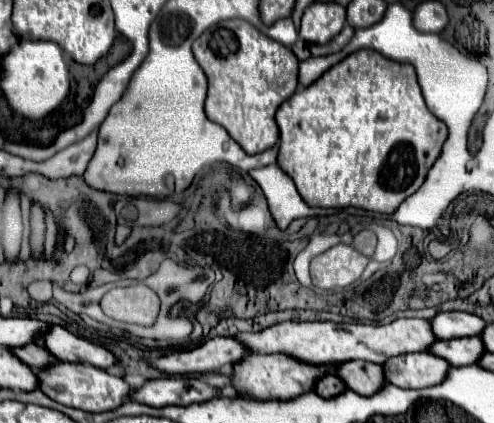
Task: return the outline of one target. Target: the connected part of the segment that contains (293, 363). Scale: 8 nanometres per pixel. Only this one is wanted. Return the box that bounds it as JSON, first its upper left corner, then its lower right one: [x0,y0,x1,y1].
[232,353,338,399]

